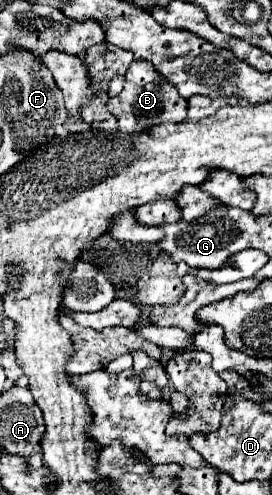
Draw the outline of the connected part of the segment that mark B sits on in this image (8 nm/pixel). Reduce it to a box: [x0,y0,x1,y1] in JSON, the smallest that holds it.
[109,60,187,134]

